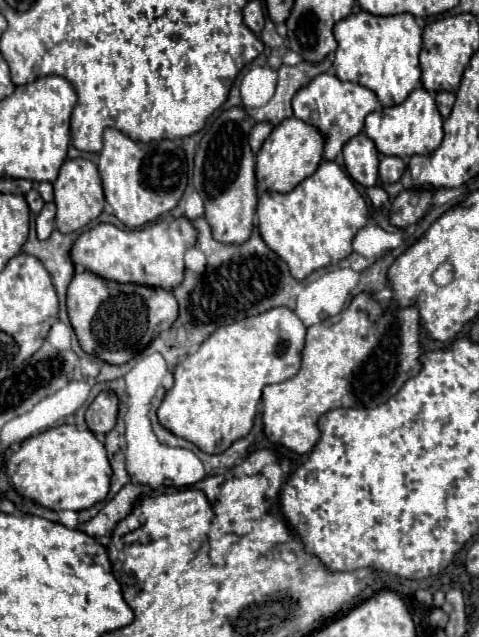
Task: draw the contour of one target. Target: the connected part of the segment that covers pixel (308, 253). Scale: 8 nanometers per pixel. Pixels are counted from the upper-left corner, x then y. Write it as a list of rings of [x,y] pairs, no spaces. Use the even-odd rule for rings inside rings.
[[[322,162],[318,170],[300,182],[292,192],[278,194],[278,192],[264,192],[258,200],[258,230],[264,238],[266,246],[280,254],[280,258],[288,264],[290,274],[298,280],[304,280],[318,268],[326,268],[332,262],[346,258],[352,252],[352,240],[356,232],[368,222],[368,204],[352,178],[336,164],[336,162]]]

